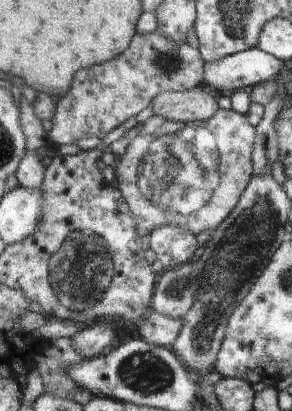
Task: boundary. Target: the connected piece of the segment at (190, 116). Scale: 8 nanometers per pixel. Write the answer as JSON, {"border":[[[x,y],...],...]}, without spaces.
{"border":[[[192,88],[183,92],[165,91],[151,103],[157,116],[173,122],[206,122],[218,110],[215,97],[202,90]]]}

